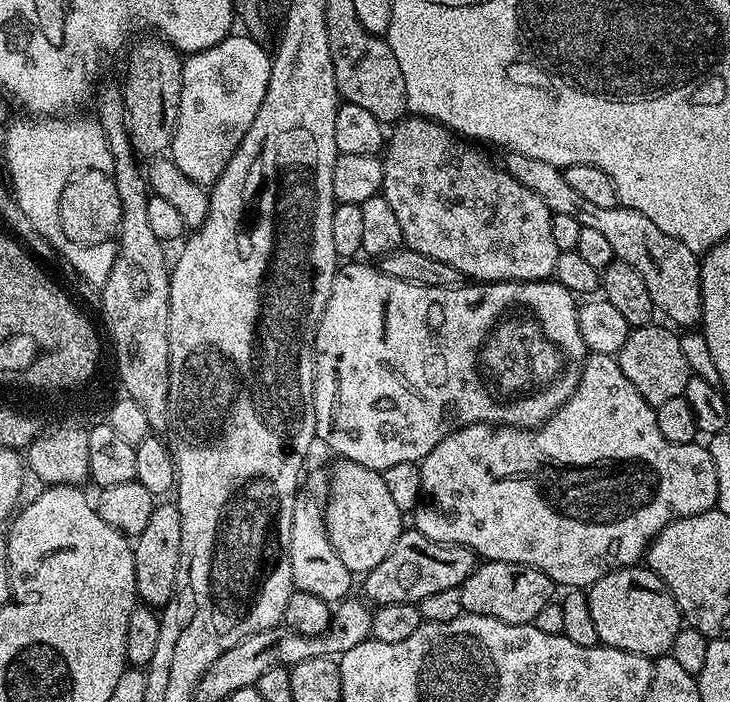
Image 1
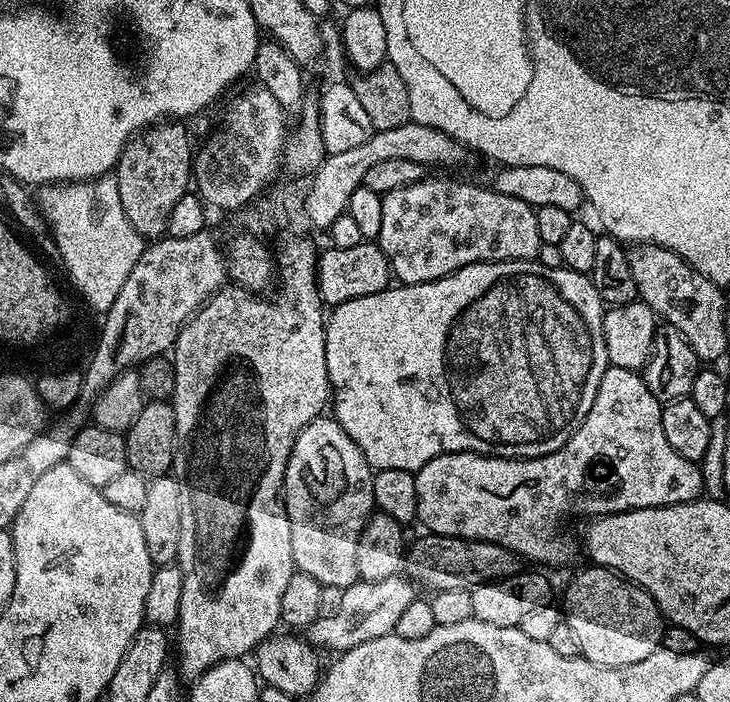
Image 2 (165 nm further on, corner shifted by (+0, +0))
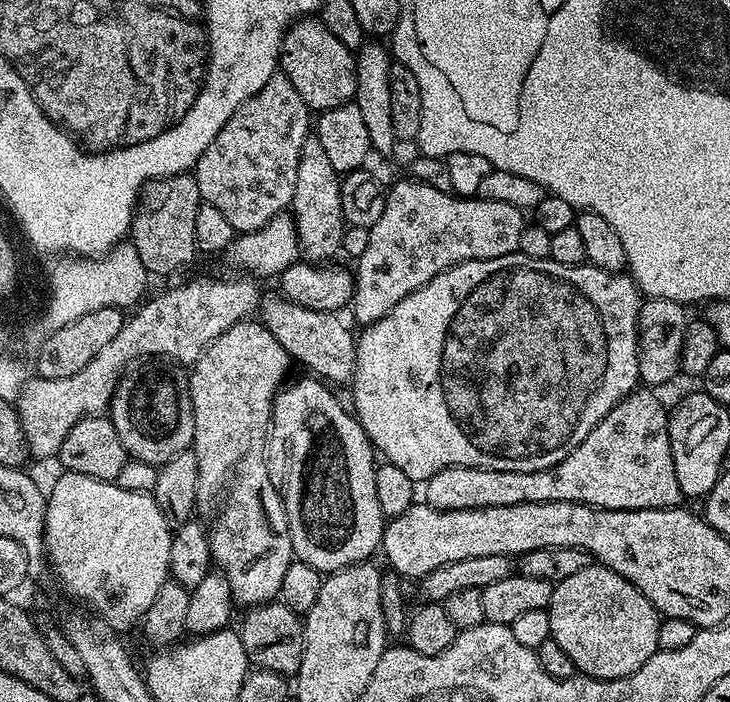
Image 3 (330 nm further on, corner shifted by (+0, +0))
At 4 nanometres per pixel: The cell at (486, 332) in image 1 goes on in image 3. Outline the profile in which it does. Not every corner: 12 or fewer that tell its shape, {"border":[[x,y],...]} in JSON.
{"border":[[463,260],[356,336],[412,480],[553,468],[640,384],[631,275]]}

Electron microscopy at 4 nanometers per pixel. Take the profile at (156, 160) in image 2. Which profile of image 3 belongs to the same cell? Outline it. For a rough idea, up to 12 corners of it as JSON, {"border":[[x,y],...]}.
{"border":[[195,175],[144,185],[130,243],[153,277],[198,256]]}

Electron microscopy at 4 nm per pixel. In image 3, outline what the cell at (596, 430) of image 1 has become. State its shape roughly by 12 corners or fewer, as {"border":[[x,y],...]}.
{"border":[[633,390],[553,468],[438,470],[440,512],[677,507],[670,412]]}

